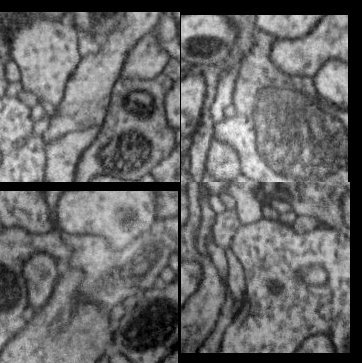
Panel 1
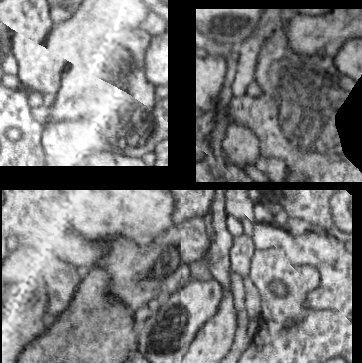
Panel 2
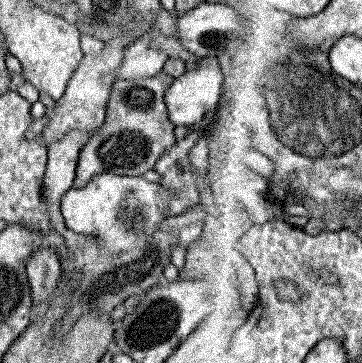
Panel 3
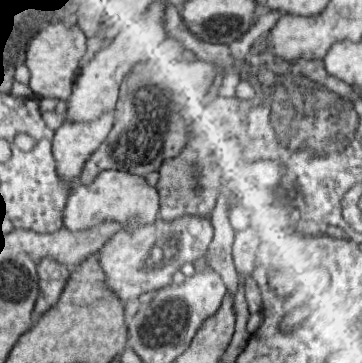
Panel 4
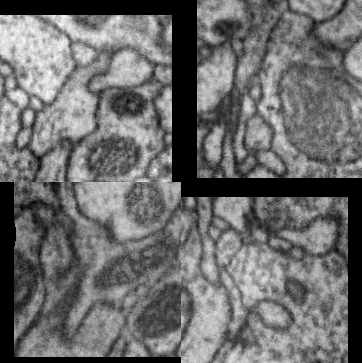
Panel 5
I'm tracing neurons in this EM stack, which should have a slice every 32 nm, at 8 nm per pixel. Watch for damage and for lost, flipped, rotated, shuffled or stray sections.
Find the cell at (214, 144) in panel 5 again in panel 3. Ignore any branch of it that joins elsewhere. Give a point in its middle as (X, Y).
(200, 154)

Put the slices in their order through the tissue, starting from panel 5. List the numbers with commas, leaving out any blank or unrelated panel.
5, 3, 1, 2, 4

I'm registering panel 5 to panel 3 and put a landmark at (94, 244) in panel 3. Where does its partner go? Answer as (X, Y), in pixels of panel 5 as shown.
(107, 230)

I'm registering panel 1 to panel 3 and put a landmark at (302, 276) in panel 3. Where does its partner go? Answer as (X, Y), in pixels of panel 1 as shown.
(290, 274)

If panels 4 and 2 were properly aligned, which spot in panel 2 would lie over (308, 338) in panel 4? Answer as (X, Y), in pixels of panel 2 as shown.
(306, 344)

